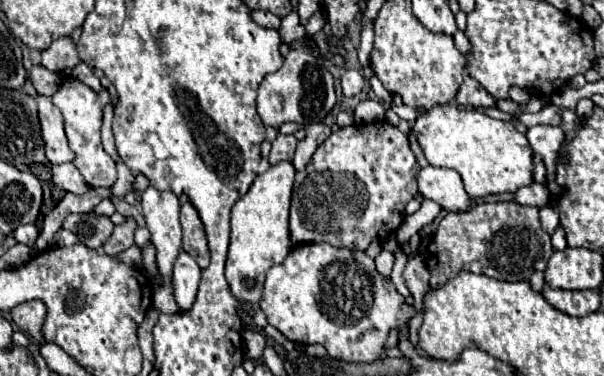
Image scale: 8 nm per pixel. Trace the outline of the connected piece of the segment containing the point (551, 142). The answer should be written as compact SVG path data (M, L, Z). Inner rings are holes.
M534 125L528 129L526 133L528 141L530 141L530 147L534 149L534 153L542 155L544 163L546 163L546 169L548 169L548 175L554 173L554 159L558 155L558 149L560 145L564 143L564 133L560 127L552 127L552 125Z

